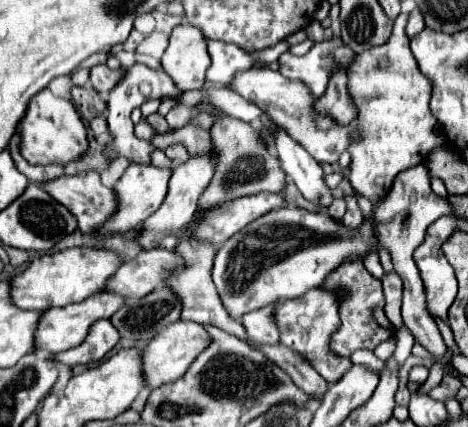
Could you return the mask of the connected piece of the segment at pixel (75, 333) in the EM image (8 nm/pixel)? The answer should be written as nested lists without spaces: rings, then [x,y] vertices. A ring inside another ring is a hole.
[[[103,291],[103,293],[97,293],[95,297],[89,297],[87,301],[49,309],[43,313],[43,321],[39,321],[39,329],[35,333],[35,345],[37,345],[37,349],[45,349],[49,353],[59,353],[59,351],[67,351],[71,347],[77,347],[83,343],[83,337],[87,337],[89,327],[95,321],[109,319],[123,305],[125,305],[125,297],[121,297],[113,291]]]

